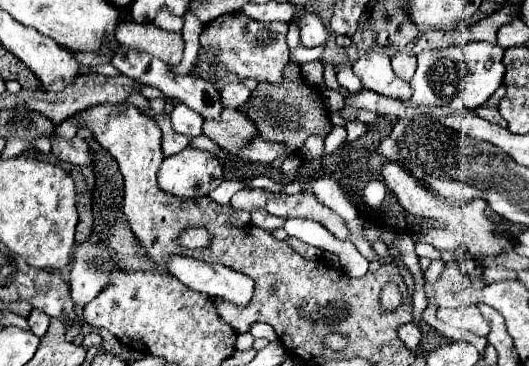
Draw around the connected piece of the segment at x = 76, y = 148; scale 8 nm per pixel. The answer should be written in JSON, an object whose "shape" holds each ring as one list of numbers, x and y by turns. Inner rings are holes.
{"shape":[[51,133,49,139,51,139,53,155,57,155,61,161,67,161,73,165,89,165,91,163,91,153,89,153,89,147,83,139,73,137,67,141,55,133]]}

